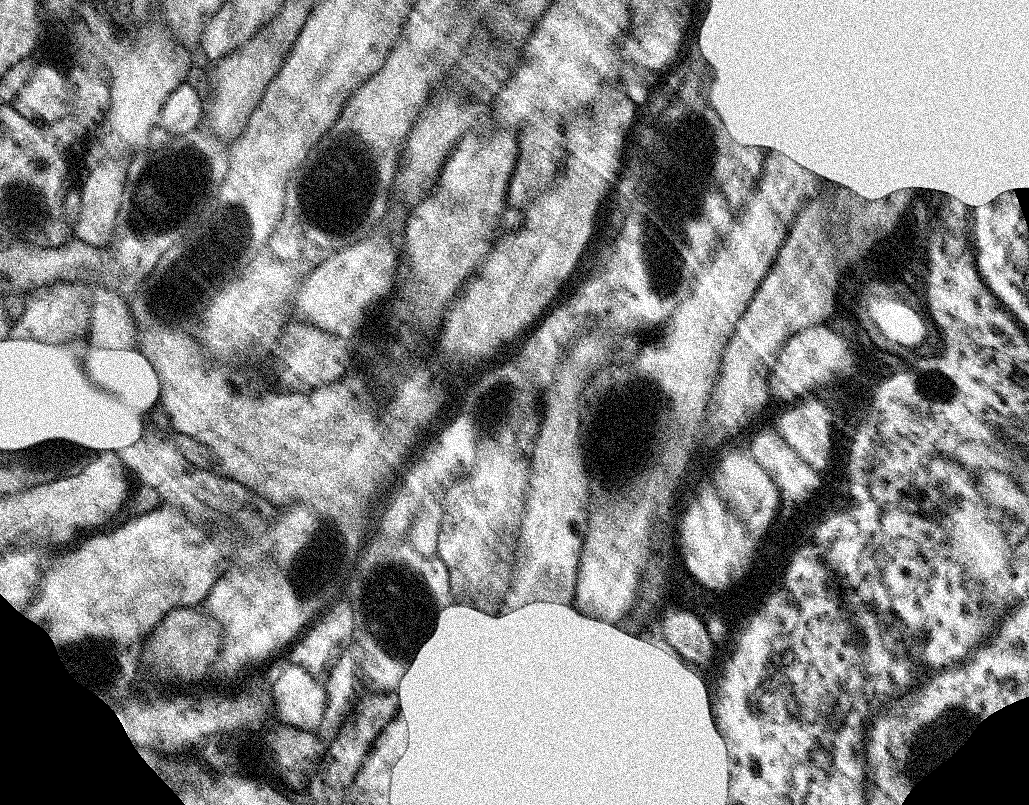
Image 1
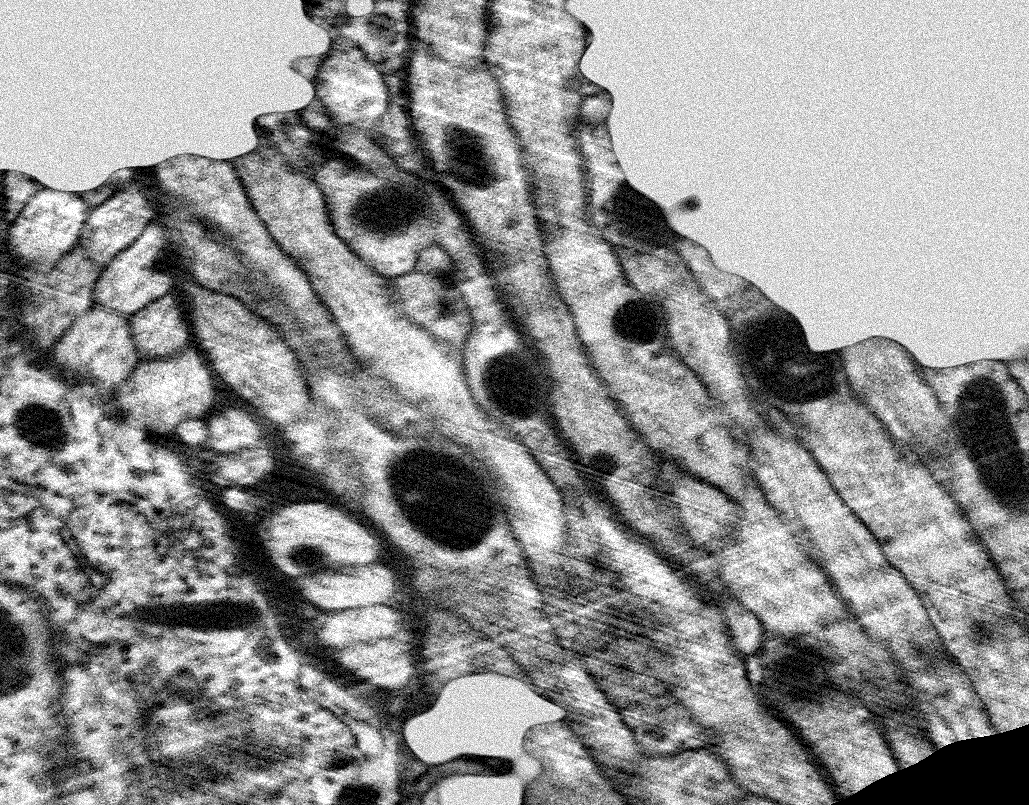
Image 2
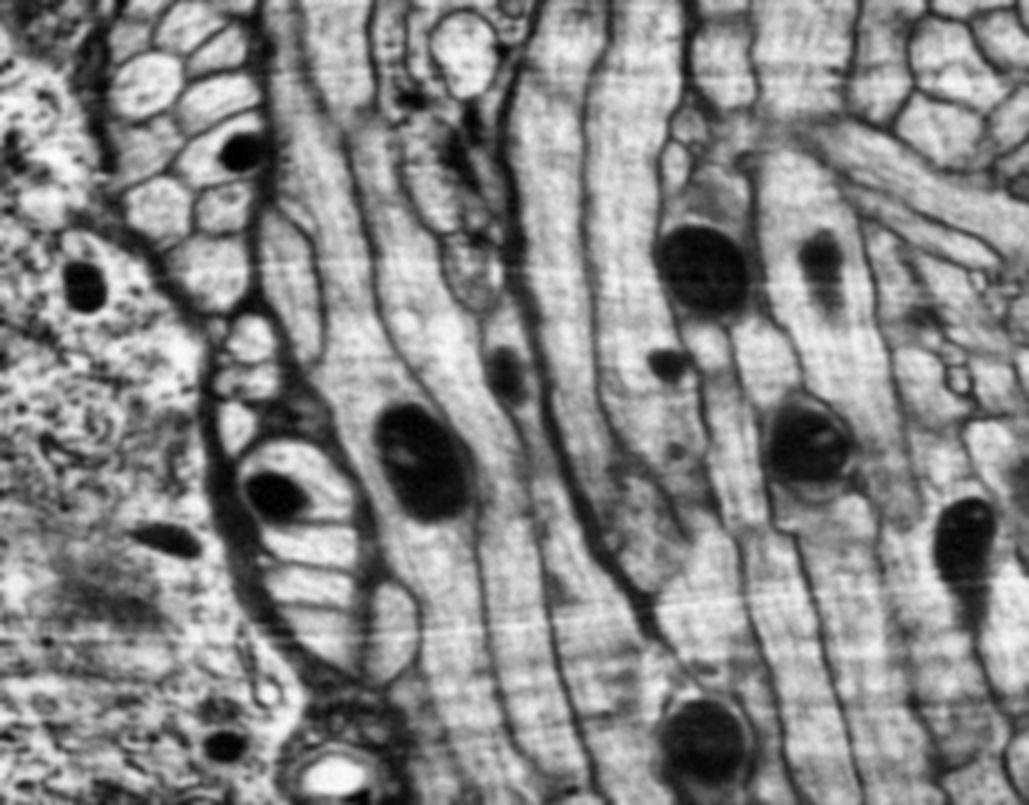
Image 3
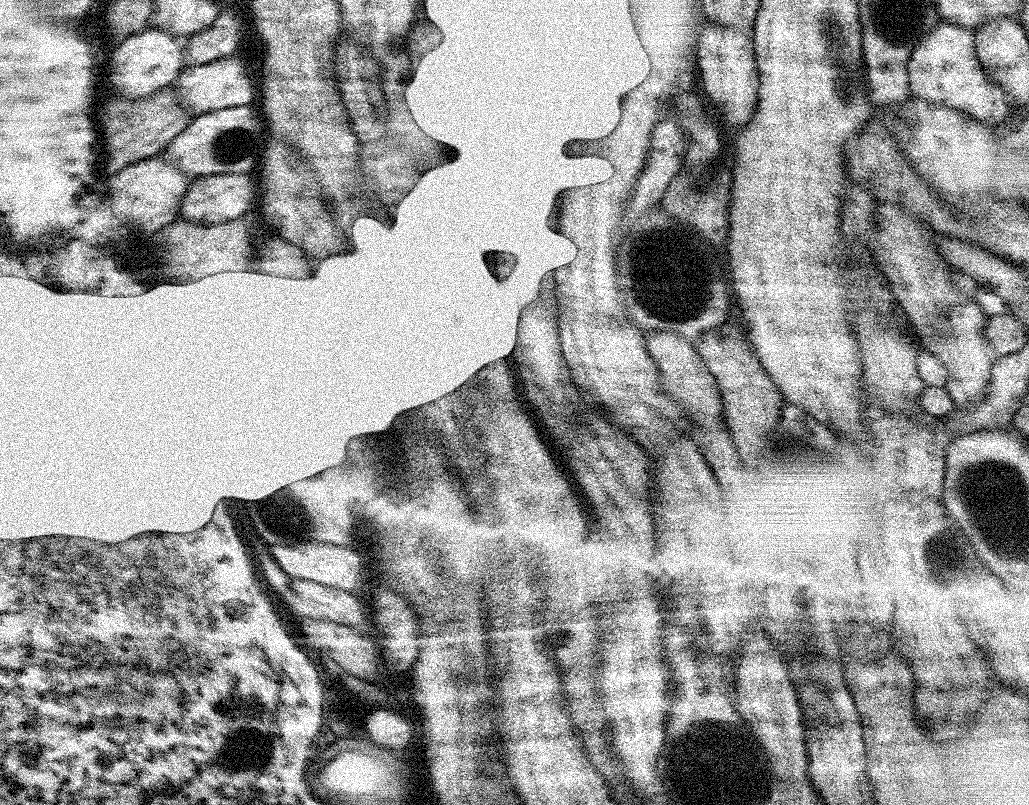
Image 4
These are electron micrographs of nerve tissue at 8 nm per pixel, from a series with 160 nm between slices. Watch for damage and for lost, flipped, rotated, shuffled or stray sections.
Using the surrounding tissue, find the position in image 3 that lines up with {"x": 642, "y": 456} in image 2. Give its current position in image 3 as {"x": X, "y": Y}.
{"x": 626, "y": 496}

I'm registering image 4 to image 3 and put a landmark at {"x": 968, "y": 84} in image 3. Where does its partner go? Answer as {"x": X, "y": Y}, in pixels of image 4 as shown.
{"x": 967, "y": 79}

